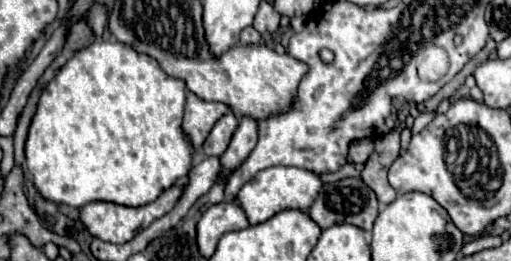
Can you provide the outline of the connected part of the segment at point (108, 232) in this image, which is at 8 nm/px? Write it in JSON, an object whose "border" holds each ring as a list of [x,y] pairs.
{"border":[[[182,183],[170,187],[156,201],[152,201],[148,205],[142,205],[142,207],[124,207],[124,205],[106,203],[106,201],[94,201],[94,203],[88,203],[88,205],[82,207],[82,217],[80,219],[94,237],[98,237],[102,241],[108,241],[108,243],[128,243],[130,239],[134,239],[134,235],[140,229],[146,229],[154,219],[160,219],[166,213],[170,213],[172,207],[176,205],[176,201],[180,199],[180,195],[182,195]]]}

